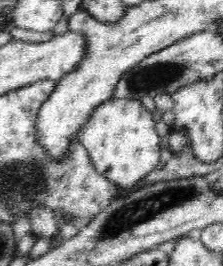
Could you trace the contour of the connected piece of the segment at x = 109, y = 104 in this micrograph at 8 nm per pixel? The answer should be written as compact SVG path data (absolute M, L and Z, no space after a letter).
M112 98L96 107L88 122L78 132L78 141L88 151L92 166L98 174L105 176L109 181L122 188L133 188L149 172L152 172L159 161L163 138L156 131L156 123L152 119L152 111L142 105L141 100L128 98Z

